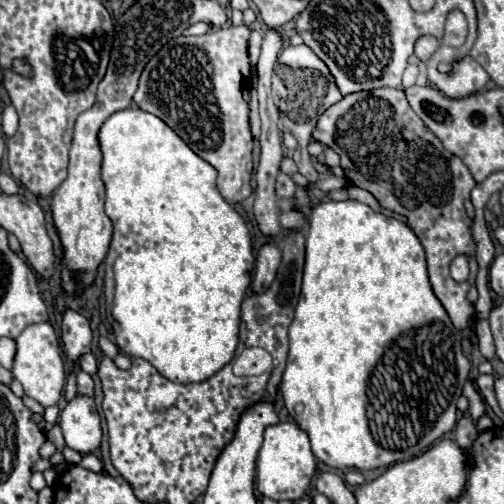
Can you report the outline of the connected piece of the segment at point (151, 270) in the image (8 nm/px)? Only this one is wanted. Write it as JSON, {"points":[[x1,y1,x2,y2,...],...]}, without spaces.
{"points":[[140,107,116,111,100,127,98,143,106,185,106,215,114,223,106,257,116,279,112,317,126,333,116,335,116,345,130,357,150,361,160,375,174,383,204,381,234,357,239,343,240,303,255,262,248,227,216,189,216,169,200,159,156,115]]}

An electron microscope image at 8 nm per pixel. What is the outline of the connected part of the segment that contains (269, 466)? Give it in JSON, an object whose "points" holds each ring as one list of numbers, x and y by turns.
{"points":[[278,423,264,431,264,443,256,459,256,487,264,497,274,501,298,501,316,469,316,457,310,451,308,435,296,423]]}

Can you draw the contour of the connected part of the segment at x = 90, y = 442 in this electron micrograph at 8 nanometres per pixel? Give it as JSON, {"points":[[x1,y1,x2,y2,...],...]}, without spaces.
{"points":[[76,395,60,413,60,427,66,445,80,455,94,453,100,447,102,427,92,397]]}

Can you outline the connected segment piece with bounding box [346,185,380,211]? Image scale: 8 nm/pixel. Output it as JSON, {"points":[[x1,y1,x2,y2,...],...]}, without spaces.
{"points":[[348,185,348,199,354,199,354,201,360,201,360,203,364,203,364,205,368,205,368,207,372,207,374,211,380,211,380,205,378,205,378,201,368,193,368,191,364,191,364,189,356,189,354,185]]}

